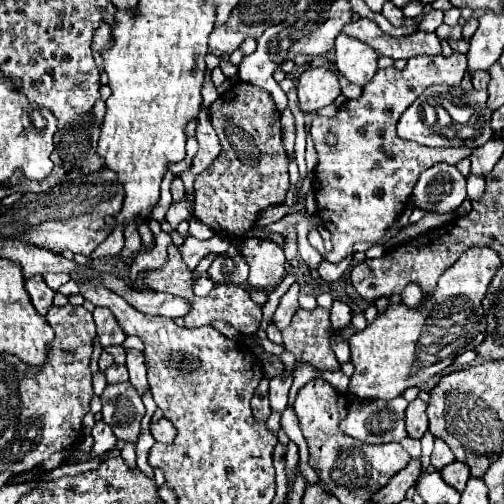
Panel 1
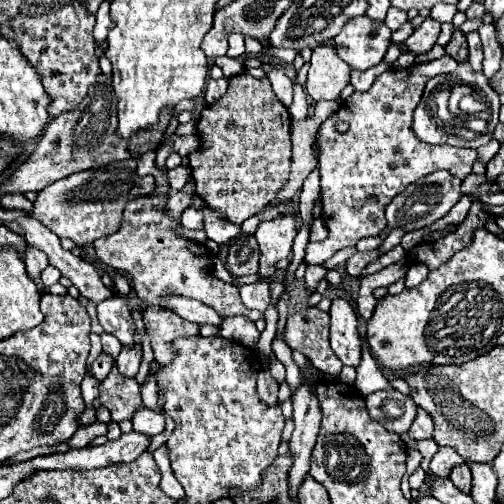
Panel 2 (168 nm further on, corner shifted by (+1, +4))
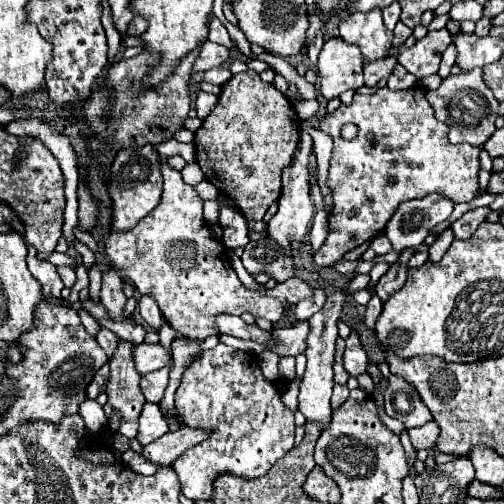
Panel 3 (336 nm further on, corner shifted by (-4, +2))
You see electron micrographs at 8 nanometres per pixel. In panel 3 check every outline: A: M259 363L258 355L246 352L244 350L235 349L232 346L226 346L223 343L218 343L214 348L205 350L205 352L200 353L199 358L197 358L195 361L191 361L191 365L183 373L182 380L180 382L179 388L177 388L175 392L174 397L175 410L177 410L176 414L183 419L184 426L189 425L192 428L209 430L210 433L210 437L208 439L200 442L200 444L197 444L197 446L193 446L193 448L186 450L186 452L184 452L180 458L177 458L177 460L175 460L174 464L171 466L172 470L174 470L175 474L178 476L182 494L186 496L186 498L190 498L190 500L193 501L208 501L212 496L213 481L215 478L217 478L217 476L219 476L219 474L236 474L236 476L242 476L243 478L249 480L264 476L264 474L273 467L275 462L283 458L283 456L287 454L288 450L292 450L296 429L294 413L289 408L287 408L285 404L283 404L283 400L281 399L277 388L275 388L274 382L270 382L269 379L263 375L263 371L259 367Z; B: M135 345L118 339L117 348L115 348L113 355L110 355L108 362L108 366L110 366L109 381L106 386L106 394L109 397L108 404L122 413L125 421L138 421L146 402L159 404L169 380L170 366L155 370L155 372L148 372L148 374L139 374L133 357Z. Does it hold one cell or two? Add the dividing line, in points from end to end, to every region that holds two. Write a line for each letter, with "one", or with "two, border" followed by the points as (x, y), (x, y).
A: one
B: two, border (141, 375), (139, 387), (141, 396), (146, 401)

